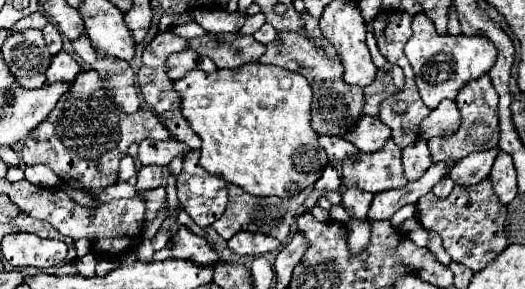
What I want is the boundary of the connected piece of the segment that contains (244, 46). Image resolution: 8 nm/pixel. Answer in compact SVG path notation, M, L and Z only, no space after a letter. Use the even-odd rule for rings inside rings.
M202 35L190 41L190 47L210 57L218 69L238 69L246 63L256 63L262 53L266 51L266 45L258 43L252 35L238 35L234 41L216 41L210 35Z

